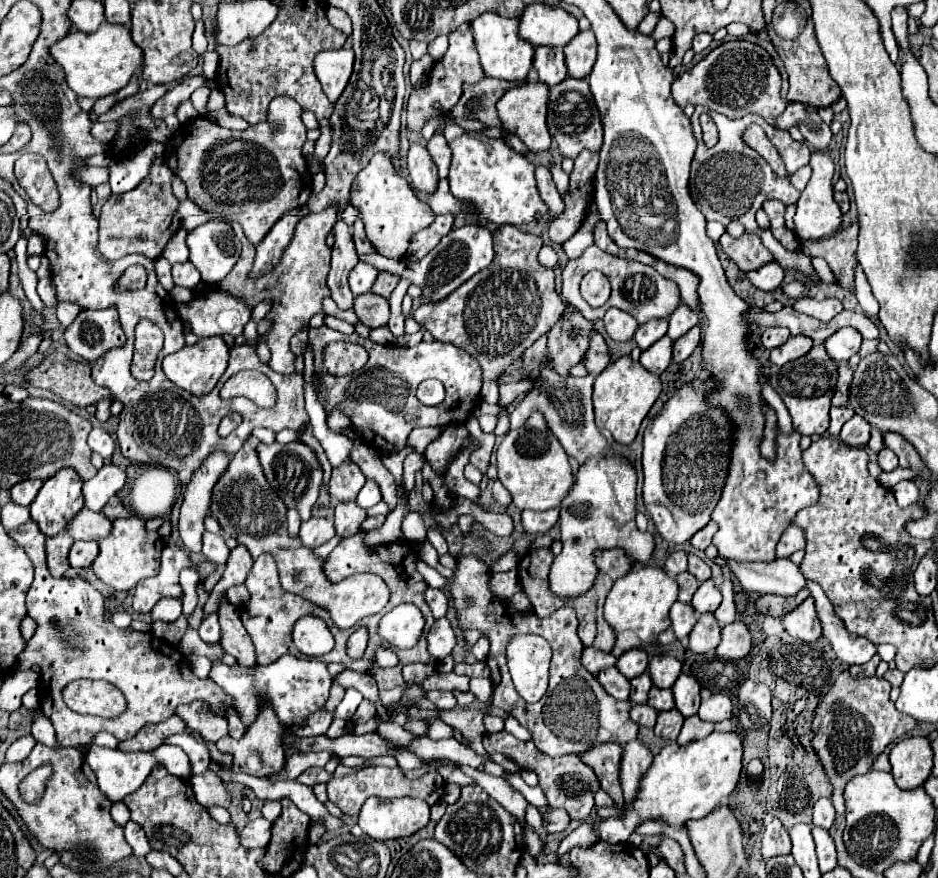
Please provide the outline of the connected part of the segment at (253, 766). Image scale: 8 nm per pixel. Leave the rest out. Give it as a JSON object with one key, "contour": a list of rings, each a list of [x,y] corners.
{"contour":[[[262,711],[260,717],[250,725],[250,729],[246,729],[246,733],[242,735],[242,739],[220,739],[216,743],[216,747],[222,753],[230,753],[232,755],[232,765],[226,767],[222,763],[218,763],[218,767],[222,771],[230,771],[230,773],[248,773],[254,777],[266,777],[270,773],[276,773],[284,767],[284,749],[282,749],[282,733],[284,727],[280,725],[280,721],[274,717],[272,711]]]}

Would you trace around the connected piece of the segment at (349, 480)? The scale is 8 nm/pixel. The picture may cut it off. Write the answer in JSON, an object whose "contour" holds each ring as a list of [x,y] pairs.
{"contour":[[[344,461],[340,467],[332,469],[328,491],[336,503],[354,501],[360,489],[364,487],[364,483],[366,483],[366,477],[362,475],[362,471],[354,463]]]}

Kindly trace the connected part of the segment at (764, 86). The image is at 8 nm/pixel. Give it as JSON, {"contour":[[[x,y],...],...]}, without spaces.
{"contour":[[[734,39],[724,41],[692,69],[684,71],[684,75],[676,77],[672,83],[672,99],[680,107],[704,105],[710,111],[718,111],[730,119],[740,119],[742,115],[756,113],[766,119],[766,123],[774,125],[774,119],[778,119],[778,115],[782,115],[786,109],[780,97],[780,87],[782,77],[768,51],[756,43]]]}

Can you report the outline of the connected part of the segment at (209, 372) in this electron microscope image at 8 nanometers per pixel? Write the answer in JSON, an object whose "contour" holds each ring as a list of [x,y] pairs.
{"contour":[[[206,337],[206,339],[200,339],[196,345],[186,345],[180,351],[164,357],[162,369],[174,385],[186,389],[192,395],[206,395],[214,389],[214,385],[218,383],[218,379],[226,371],[228,351],[230,349],[228,349],[228,345],[224,343],[222,337]]]}

